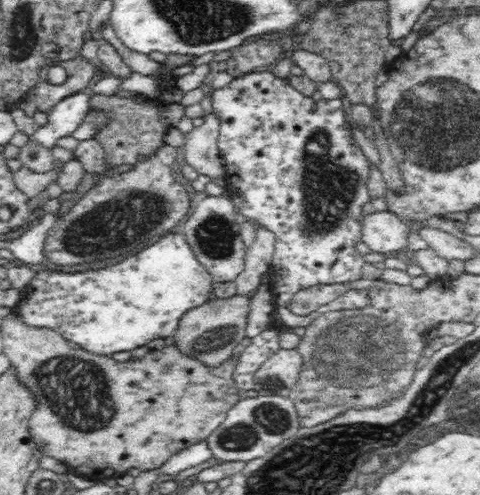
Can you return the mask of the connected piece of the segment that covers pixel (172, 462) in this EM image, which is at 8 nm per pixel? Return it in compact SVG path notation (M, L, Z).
M204 439L186 446L180 452L170 456L164 464L160 464L160 466L153 469L156 470L158 477L175 476L184 470L188 470L188 468L196 468L200 464L206 464L208 460L215 462L209 444Z

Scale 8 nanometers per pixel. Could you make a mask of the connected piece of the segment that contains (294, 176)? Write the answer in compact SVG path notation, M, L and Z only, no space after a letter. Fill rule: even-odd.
M262 71L256 73L248 72L244 76L234 79L232 83L225 88L215 90L212 93L212 100L214 112L221 114L222 118L218 146L221 156L223 157L226 178L230 180L231 184L234 185L234 188L237 188L236 198L239 205L239 210L237 211L238 216L240 216L242 220L258 221L270 230L270 232L273 232L277 238L274 258L272 258L272 264L266 275L266 282L270 289L271 302L274 307L271 314L273 323L271 322L266 330L262 330L260 334L251 338L250 344L248 344L248 346L240 352L237 358L235 358L235 365L233 366L233 385L236 387L237 396L239 396L240 399L245 399L246 394L248 394L250 390L256 389L254 378L256 378L256 372L260 370L260 366L262 366L270 356L282 349L282 336L279 336L278 334L283 332L296 332L296 328L307 327L311 321L311 317L303 318L302 316L296 316L289 309L289 300L292 298L292 295L310 287L325 287L362 280L364 266L366 266L368 262L366 262L366 256L358 250L358 246L360 246L363 241L362 222L364 222L364 206L366 206L368 202L371 202L368 184L370 182L370 176L372 176L372 164L364 155L360 144L356 142L356 138L354 138L355 124L351 120L351 116L346 114L346 106L344 106L344 102L339 100L339 98L336 98L336 100L328 100L328 98L314 100L311 96L306 96L302 90L294 90L294 87L289 83L288 79L276 77L269 71Z

